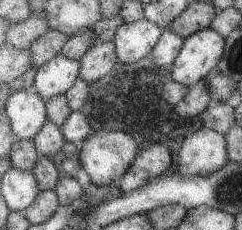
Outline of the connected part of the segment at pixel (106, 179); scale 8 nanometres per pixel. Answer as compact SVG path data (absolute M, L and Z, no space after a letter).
M96 130L78 145L79 167L86 171L94 186L110 185L128 169L134 156L139 152L138 146L130 133L121 130Z

